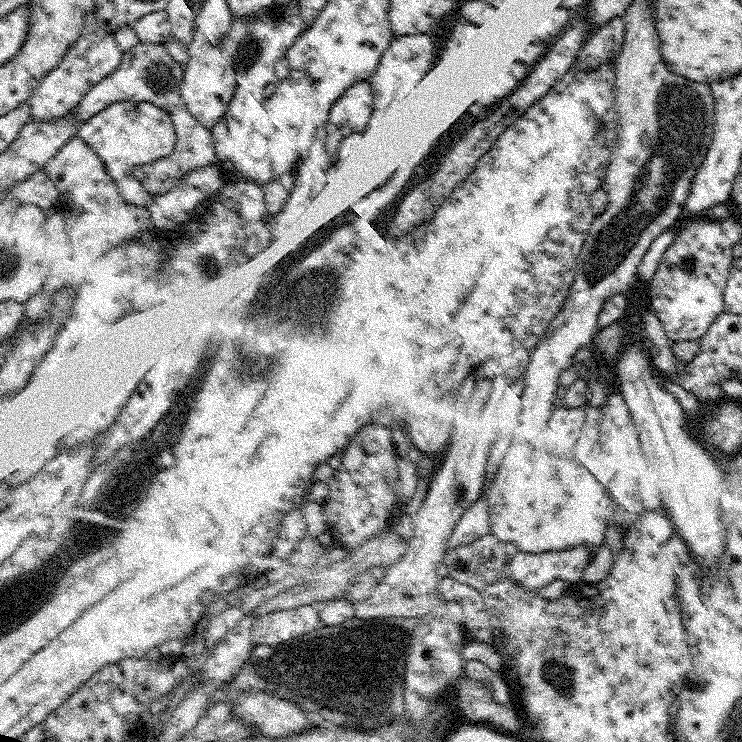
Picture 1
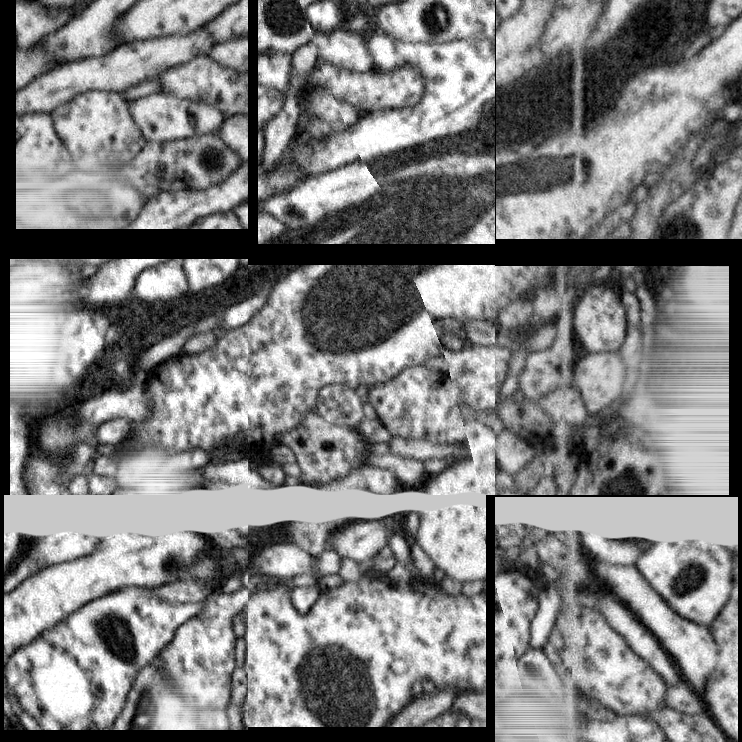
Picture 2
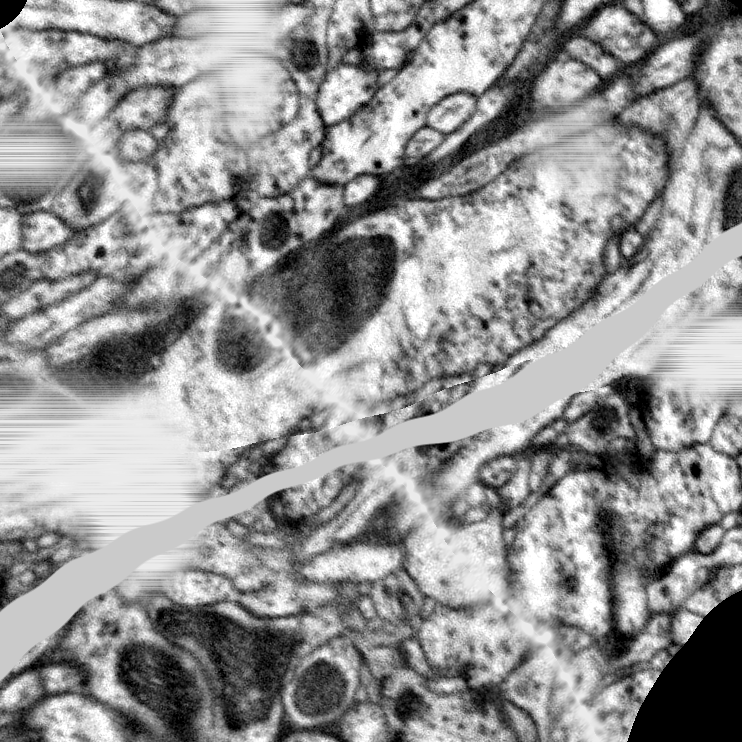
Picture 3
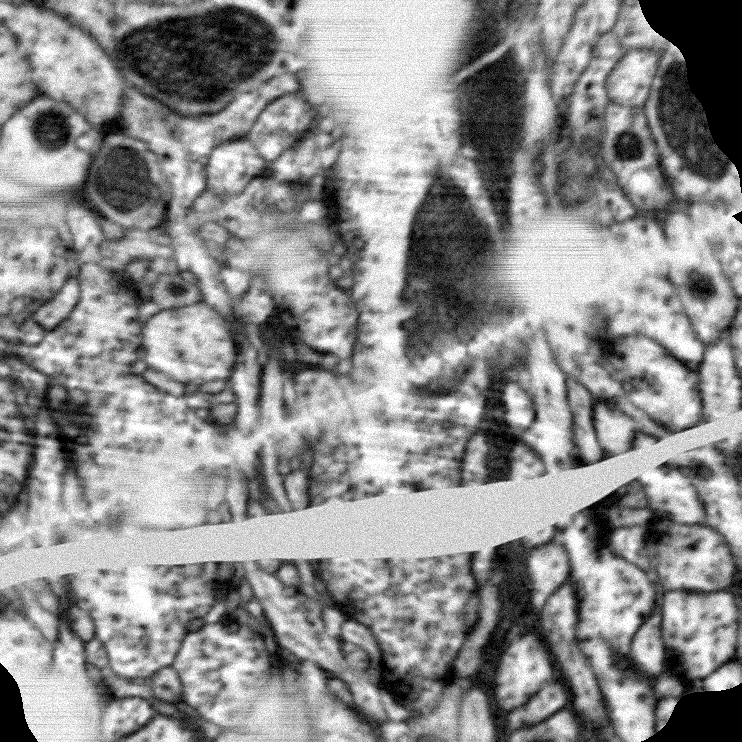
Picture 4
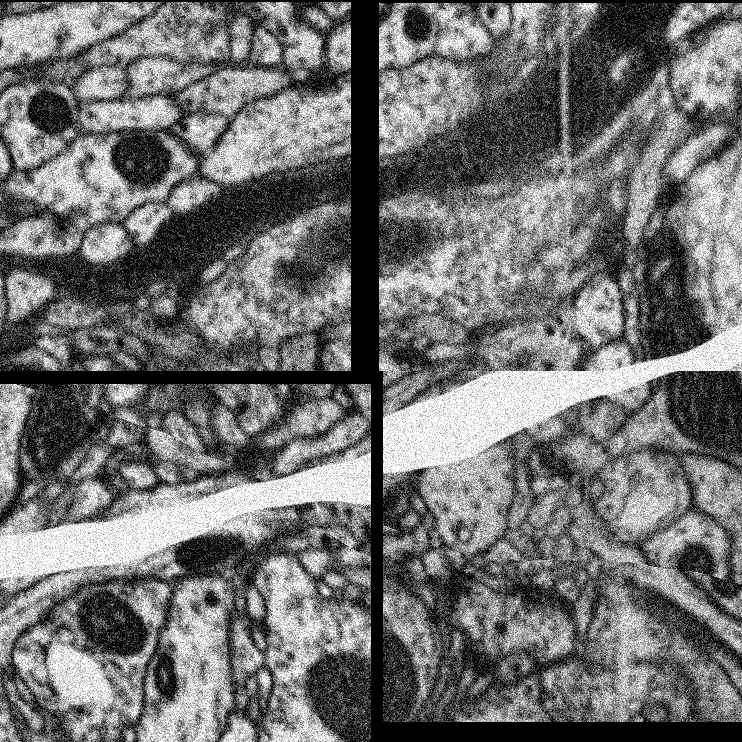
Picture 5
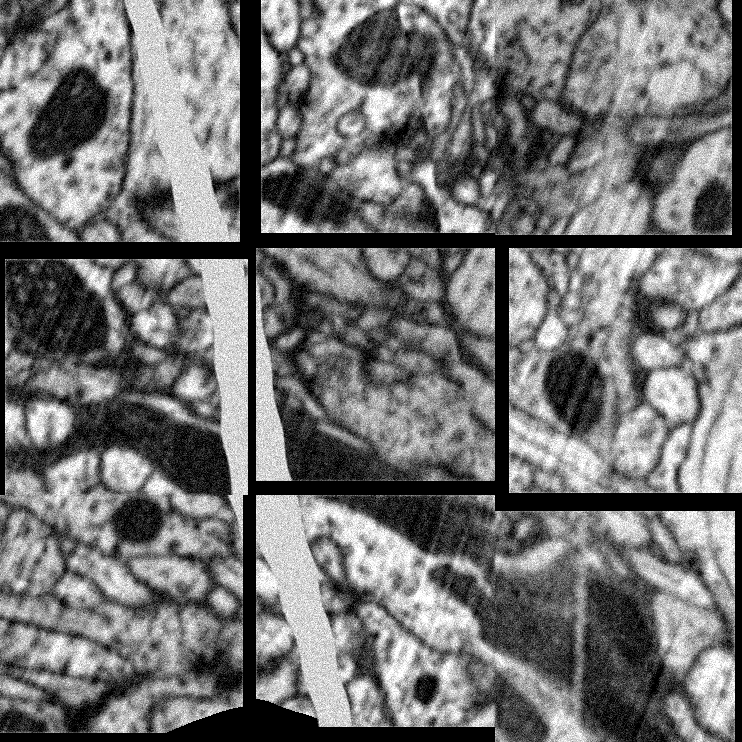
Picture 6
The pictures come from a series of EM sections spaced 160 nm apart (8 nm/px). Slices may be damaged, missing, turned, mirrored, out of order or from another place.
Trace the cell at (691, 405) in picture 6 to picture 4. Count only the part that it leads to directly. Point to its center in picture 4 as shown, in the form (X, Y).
(231, 165)

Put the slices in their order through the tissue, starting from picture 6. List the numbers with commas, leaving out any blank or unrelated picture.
6, 5, 2, 4, 3, 1

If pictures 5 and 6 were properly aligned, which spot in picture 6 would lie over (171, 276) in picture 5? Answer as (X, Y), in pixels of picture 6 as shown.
(188, 427)

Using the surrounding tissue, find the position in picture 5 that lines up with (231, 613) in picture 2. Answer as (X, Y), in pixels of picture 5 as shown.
(244, 611)

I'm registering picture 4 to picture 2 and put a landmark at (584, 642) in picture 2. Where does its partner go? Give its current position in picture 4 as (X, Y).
(36, 269)

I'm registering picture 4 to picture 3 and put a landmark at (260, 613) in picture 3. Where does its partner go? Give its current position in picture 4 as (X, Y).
(216, 168)

